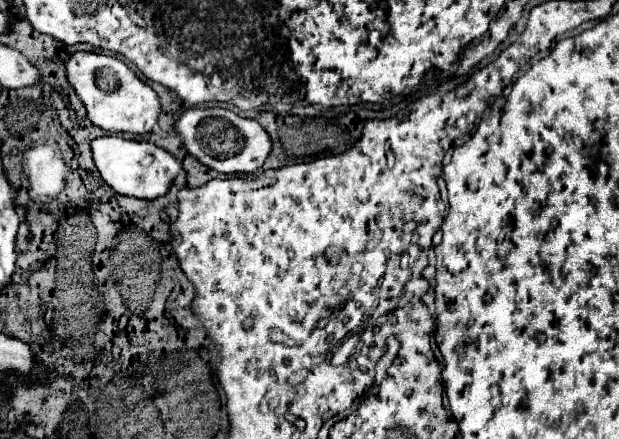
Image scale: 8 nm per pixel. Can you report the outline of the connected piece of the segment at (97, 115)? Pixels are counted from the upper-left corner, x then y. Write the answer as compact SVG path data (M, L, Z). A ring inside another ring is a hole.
M76 52L76 54L68 56L66 76L68 76L68 82L72 84L74 92L82 100L82 104L88 112L88 120L94 126L98 126L102 130L110 130L110 132L132 132L132 134L146 134L154 128L158 114L160 114L158 96L122 60L118 60L114 56L96 54L96 52ZM100 68L110 68L110 72L116 72L118 82L112 92L102 90L96 84L96 72Z

